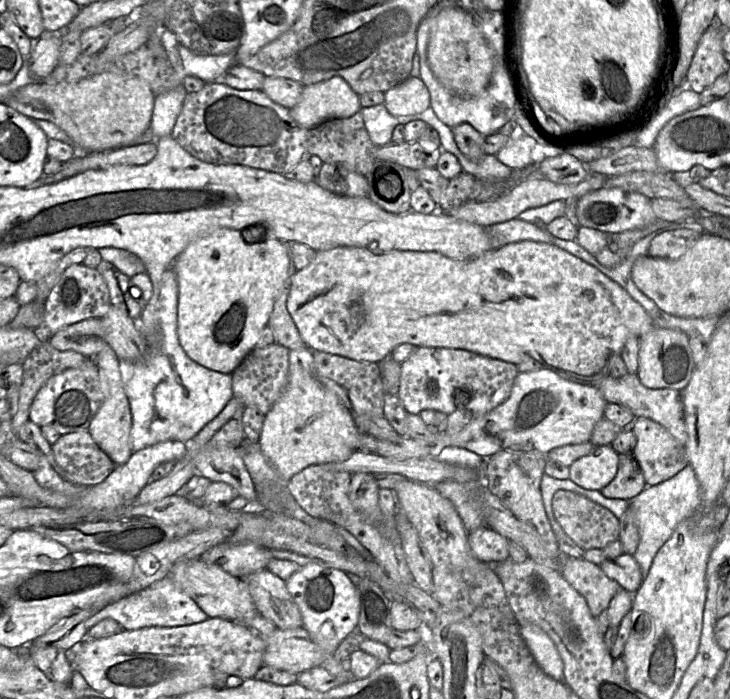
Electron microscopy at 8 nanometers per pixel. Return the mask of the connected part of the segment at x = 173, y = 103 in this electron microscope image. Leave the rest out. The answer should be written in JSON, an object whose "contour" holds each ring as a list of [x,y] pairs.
{"contour":[[[181,86],[156,95],[150,123],[152,140],[169,136],[188,92]]]}

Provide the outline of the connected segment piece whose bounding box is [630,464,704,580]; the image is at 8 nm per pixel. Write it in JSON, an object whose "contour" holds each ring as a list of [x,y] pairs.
{"contour":[[[690,464],[670,479],[657,485],[647,486],[630,500],[630,506],[636,514],[640,534],[640,541],[633,557],[640,566],[643,580],[648,575],[659,549],[670,539],[676,528],[691,518],[703,504],[700,484]]]}

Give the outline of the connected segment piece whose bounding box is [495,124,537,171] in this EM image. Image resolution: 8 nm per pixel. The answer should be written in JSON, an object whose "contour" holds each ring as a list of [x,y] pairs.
{"contour":[[[516,124],[508,144],[495,155],[502,164],[514,171],[521,171],[532,164],[536,153],[536,139],[519,131]]]}

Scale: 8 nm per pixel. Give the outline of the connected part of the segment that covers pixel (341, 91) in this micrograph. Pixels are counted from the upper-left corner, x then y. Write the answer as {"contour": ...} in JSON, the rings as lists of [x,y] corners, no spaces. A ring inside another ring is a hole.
{"contour":[[[341,77],[308,85],[299,102],[290,110],[293,119],[311,129],[331,118],[346,118],[362,109],[360,96]]]}

